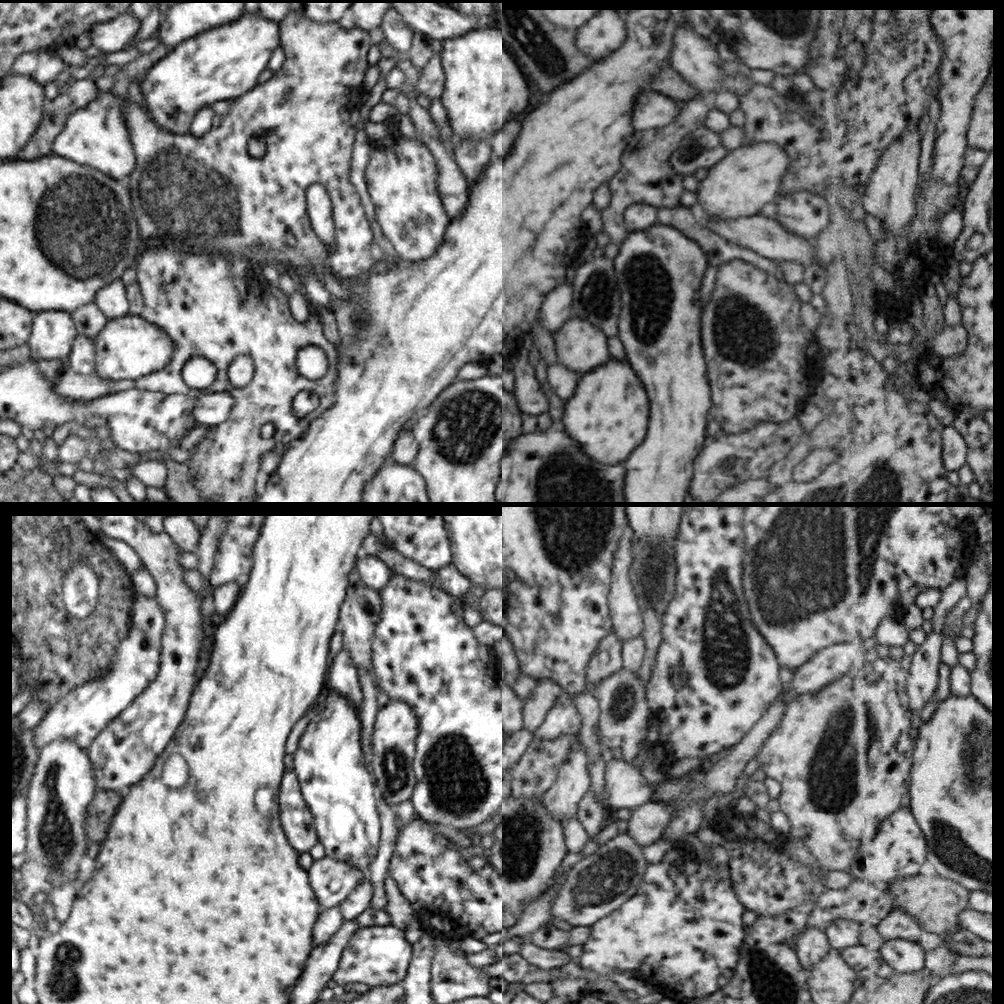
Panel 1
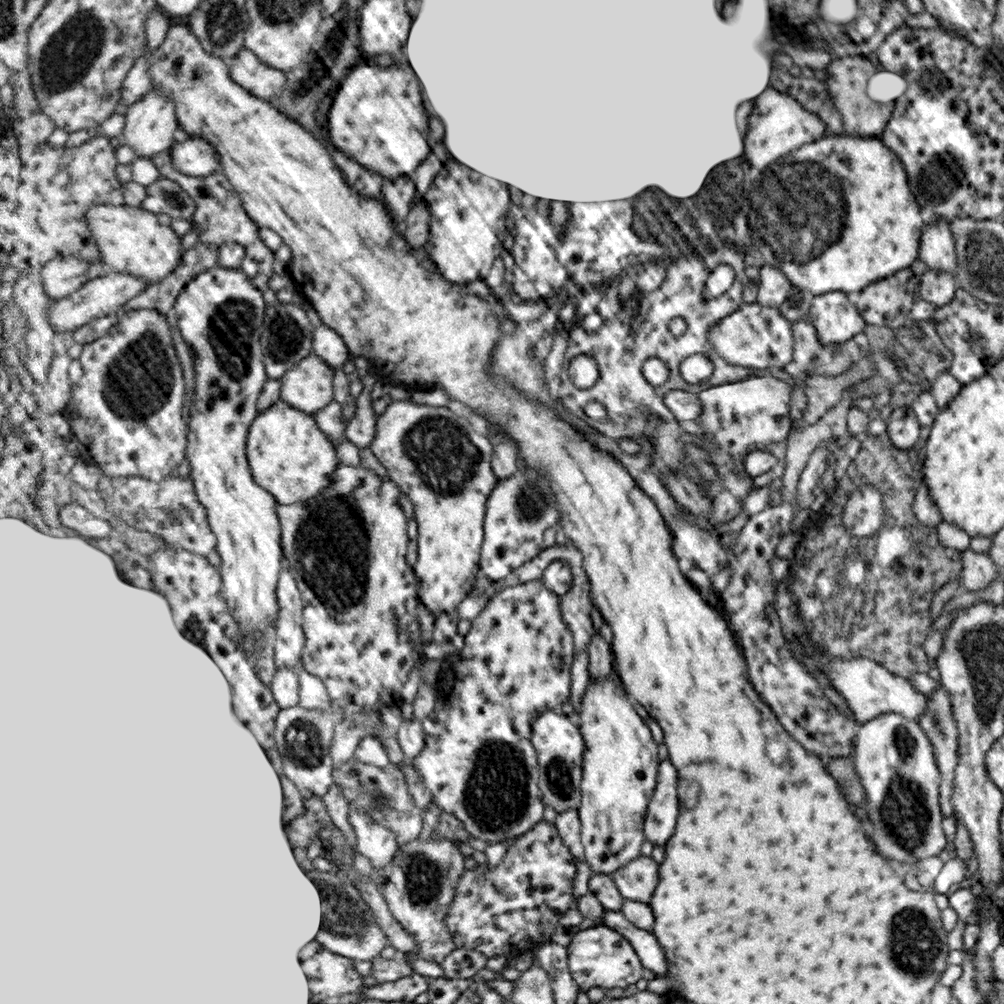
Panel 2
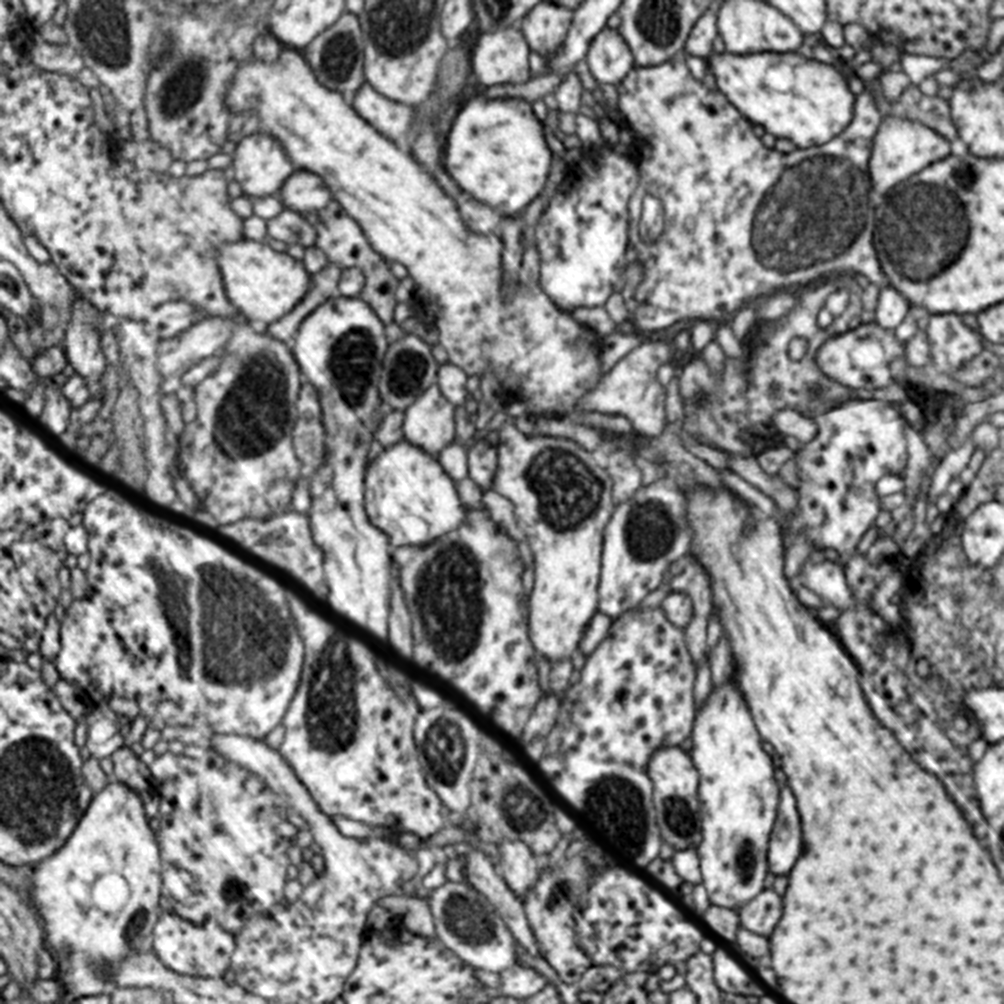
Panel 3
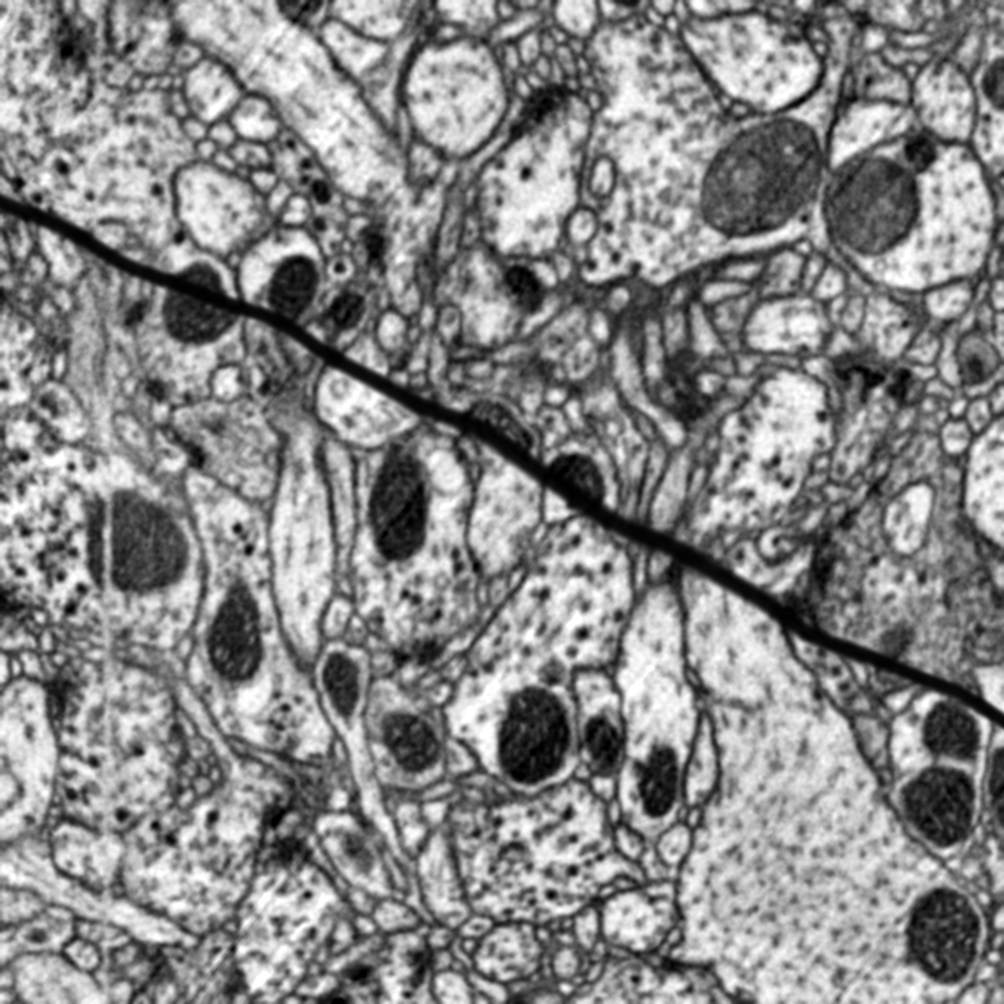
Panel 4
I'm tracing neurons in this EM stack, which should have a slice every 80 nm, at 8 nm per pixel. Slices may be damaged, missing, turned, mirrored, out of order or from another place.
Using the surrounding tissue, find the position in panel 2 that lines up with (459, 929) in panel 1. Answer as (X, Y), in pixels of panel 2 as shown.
(513, 939)

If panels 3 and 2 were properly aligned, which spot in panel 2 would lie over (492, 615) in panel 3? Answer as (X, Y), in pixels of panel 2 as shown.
(378, 574)

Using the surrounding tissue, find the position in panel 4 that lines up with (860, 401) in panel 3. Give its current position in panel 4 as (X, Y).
(794, 372)

